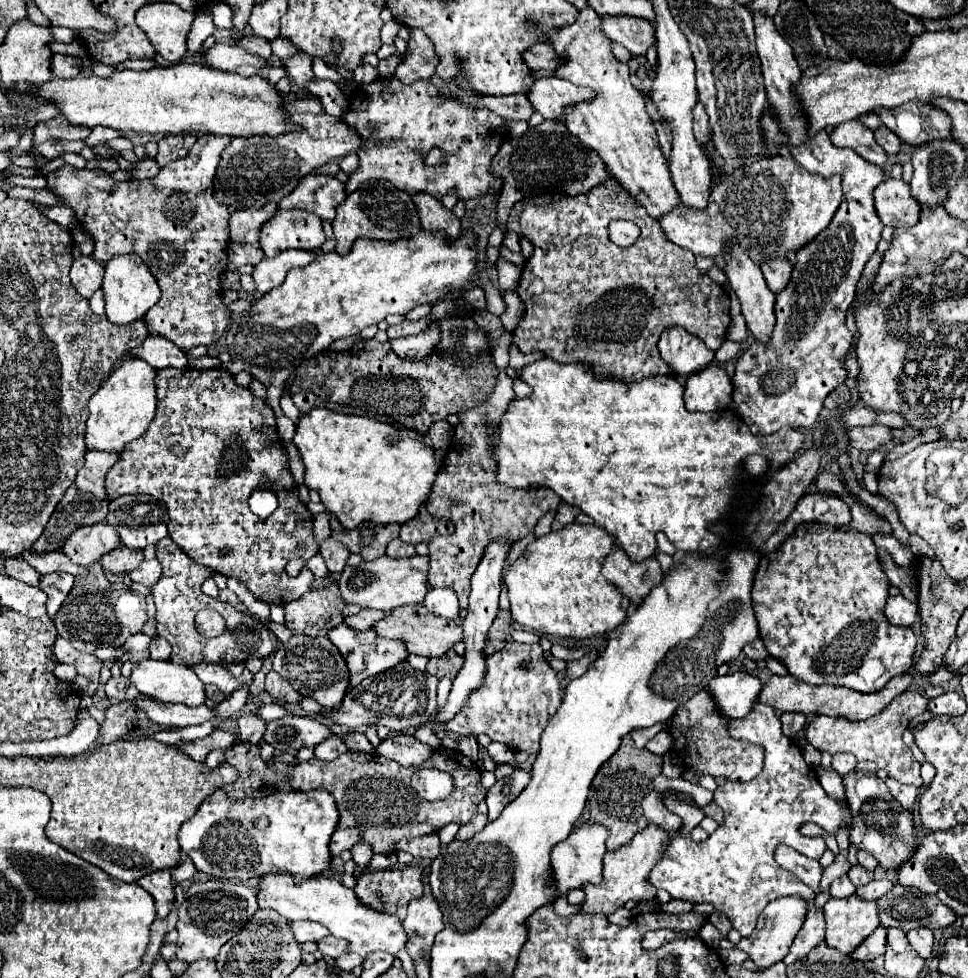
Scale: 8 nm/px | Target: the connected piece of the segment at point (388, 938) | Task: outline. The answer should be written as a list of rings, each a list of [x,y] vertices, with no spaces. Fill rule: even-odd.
[[[263,874],[257,886],[259,908],[275,910],[287,920],[313,920],[323,924],[333,936],[349,942],[349,950],[361,954],[363,958],[375,950],[383,950],[389,954],[397,954],[405,942],[405,930],[395,914],[379,914],[367,910],[359,904],[355,892],[341,882],[325,876],[307,878],[303,882],[295,882],[291,874]]]

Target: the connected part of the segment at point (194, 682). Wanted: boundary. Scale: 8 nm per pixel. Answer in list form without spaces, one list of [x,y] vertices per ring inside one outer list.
[[[143,660],[135,664],[129,680],[145,696],[153,696],[159,702],[181,702],[185,706],[205,704],[205,684],[189,668],[173,662]]]

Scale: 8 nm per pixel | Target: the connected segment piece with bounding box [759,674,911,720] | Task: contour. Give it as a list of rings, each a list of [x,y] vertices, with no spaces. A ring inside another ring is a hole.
[[[771,674],[771,678],[763,684],[763,690],[759,692],[759,702],[781,710],[781,712],[801,712],[801,714],[825,714],[831,718],[847,718],[847,720],[867,720],[871,716],[875,716],[877,712],[881,712],[897,694],[905,692],[907,686],[911,682],[909,674],[901,674],[891,678],[891,682],[887,682],[887,686],[875,694],[863,694],[863,692],[855,692],[851,688],[843,688],[843,686],[811,686],[811,684],[803,684],[801,680],[793,678],[791,674],[787,676],[775,676]]]

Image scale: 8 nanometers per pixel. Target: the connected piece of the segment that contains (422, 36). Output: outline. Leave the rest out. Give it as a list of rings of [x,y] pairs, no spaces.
[[[413,28],[409,38],[409,48],[405,52],[405,60],[397,66],[395,78],[407,84],[423,78],[431,78],[435,74],[437,64],[439,64],[439,56],[435,52],[431,38],[423,30]]]

